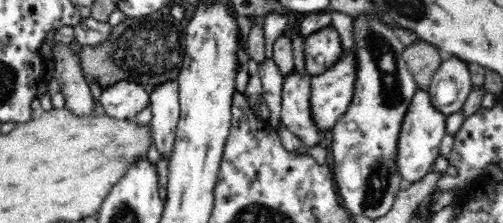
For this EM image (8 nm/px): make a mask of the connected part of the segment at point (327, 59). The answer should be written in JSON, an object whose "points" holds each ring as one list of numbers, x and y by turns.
{"points":[[333,26,325,27,305,38,305,69,310,76,318,76,331,69,343,54,339,33]]}

